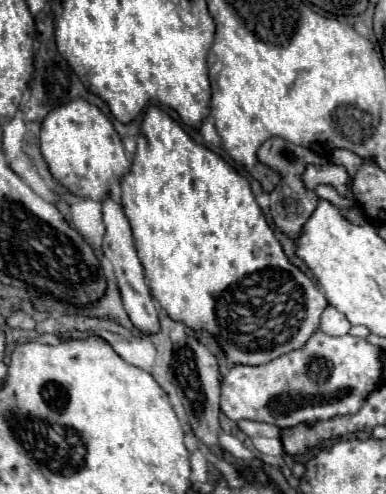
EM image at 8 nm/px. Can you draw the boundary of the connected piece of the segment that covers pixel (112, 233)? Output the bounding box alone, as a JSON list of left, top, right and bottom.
[102,197,160,333]

